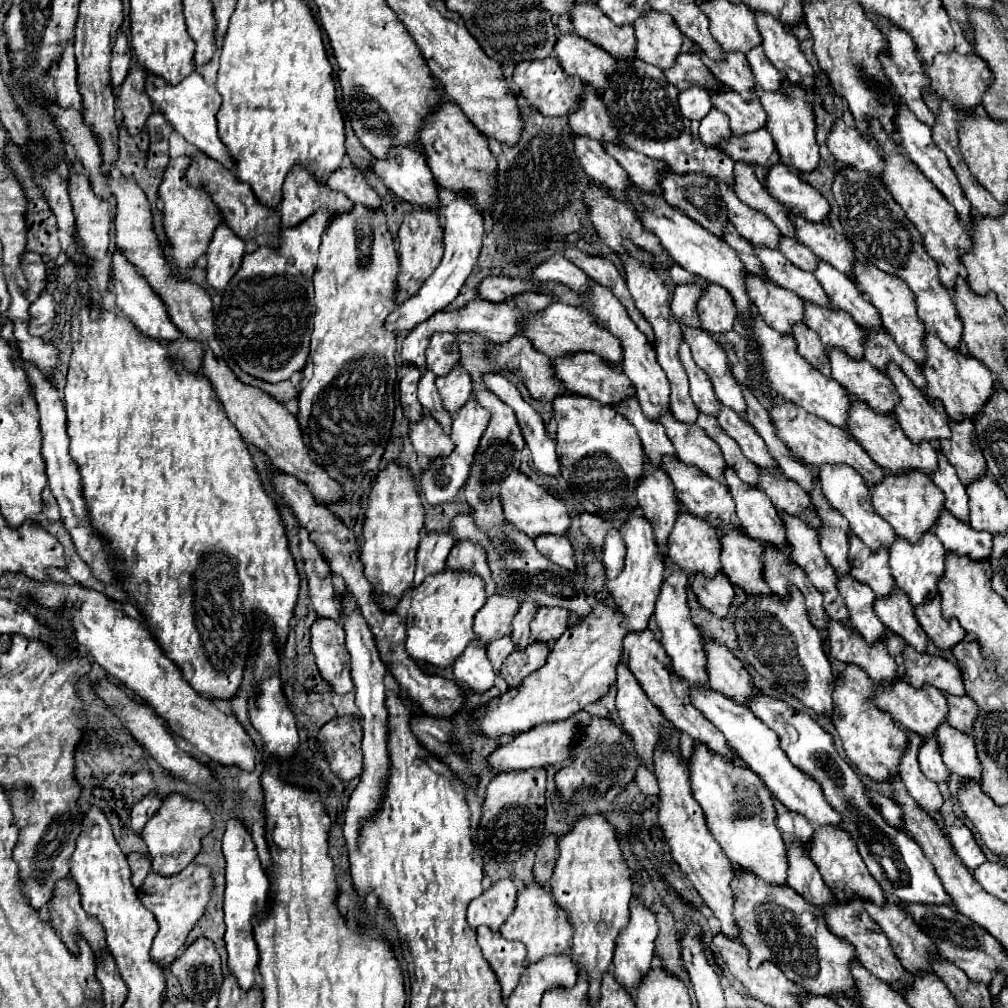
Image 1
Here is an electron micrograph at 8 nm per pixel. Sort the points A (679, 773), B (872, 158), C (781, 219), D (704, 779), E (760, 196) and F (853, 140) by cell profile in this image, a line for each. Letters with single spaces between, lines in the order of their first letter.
A
B F
C E
D

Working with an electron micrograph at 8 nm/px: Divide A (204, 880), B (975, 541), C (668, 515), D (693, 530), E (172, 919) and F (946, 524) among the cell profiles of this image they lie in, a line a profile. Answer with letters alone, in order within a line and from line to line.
A E
B F
C
D

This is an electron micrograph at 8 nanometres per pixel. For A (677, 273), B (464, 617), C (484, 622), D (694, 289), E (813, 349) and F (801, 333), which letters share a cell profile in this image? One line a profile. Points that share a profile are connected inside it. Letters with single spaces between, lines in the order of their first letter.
A
B
C
D
E F

